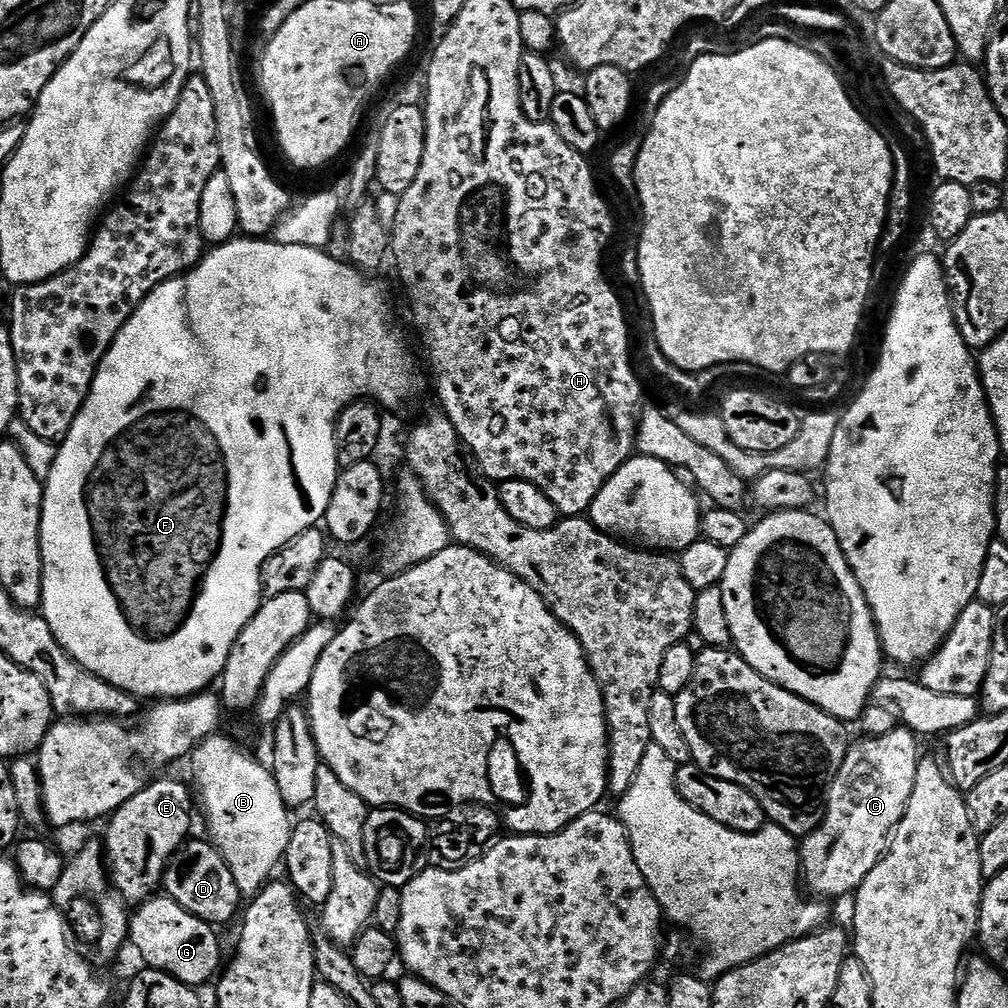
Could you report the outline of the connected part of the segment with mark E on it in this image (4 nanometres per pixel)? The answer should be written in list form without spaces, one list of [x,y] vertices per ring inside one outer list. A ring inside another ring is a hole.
[[[164,778],[153,779],[151,784],[147,784],[144,789],[138,794],[134,794],[134,798],[130,798],[121,806],[118,811],[113,812],[110,819],[107,821],[108,833],[102,836],[102,843],[104,845],[104,855],[106,857],[106,867],[108,869],[108,879],[112,881],[112,885],[120,892],[120,897],[129,905],[139,906],[145,900],[151,900],[153,896],[157,895],[158,889],[164,882],[164,867],[168,865],[168,859],[181,848],[189,839],[190,833],[188,831],[192,828],[192,800],[194,804],[194,796],[188,793],[188,788],[180,780],[160,780]]]

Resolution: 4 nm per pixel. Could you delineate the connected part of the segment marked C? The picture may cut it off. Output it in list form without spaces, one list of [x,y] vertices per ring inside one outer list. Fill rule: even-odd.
[[[898,726],[890,734],[882,734],[881,736],[870,736],[860,738],[860,741],[853,743],[848,749],[846,758],[842,762],[842,766],[838,770],[838,774],[834,778],[834,782],[828,787],[828,799],[824,805],[824,820],[819,824],[811,834],[803,837],[802,843],[799,845],[800,850],[800,871],[802,873],[803,883],[808,883],[809,893],[815,894],[820,898],[828,898],[824,896],[844,896],[855,893],[860,887],[862,881],[866,878],[866,874],[870,874],[870,870],[874,870],[874,866],[878,863],[884,853],[888,850],[888,845],[892,839],[892,833],[895,832],[900,824],[900,819],[906,814],[906,806],[910,802],[910,794],[914,794],[914,774],[918,770],[922,753],[916,749],[918,737],[915,732],[911,732],[908,728]]]

